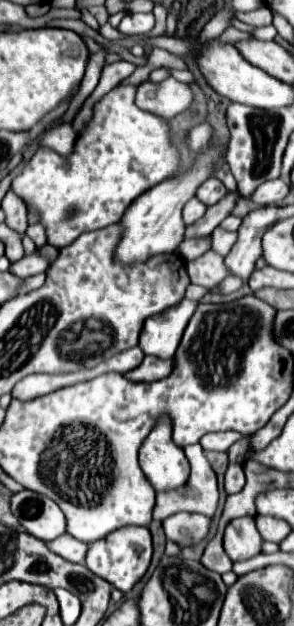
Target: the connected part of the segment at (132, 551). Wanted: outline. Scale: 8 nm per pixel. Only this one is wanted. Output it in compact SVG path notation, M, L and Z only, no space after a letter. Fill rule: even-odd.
M124 527L116 533L110 533L108 537L100 539L98 543L92 543L86 557L86 567L106 579L110 585L120 589L122 593L128 593L146 573L152 559L152 537L146 527Z

